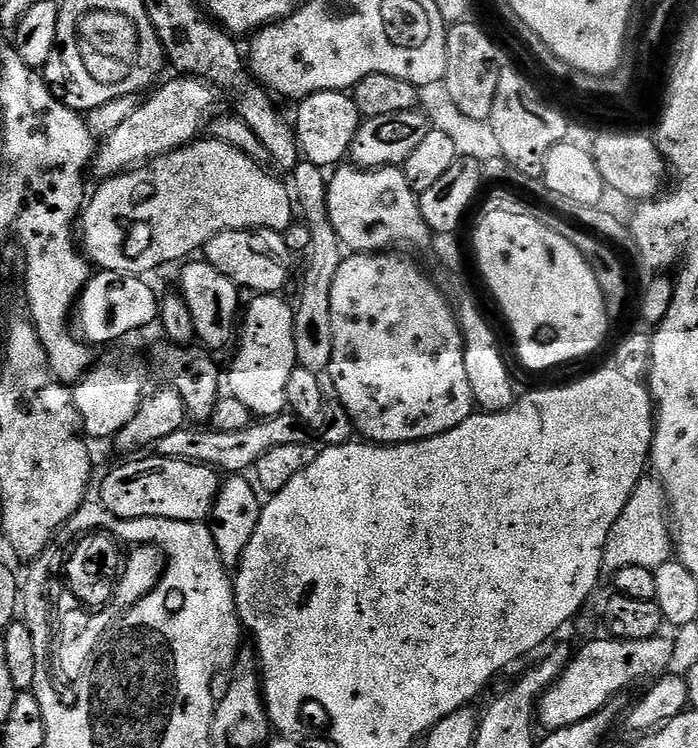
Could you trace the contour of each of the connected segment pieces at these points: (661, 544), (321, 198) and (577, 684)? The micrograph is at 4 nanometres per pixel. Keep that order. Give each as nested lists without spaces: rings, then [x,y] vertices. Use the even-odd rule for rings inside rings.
[[[656,478],[641,480],[634,494],[630,494],[630,502],[626,502],[626,510],[618,514],[618,522],[614,522],[606,538],[604,568],[612,574],[626,566],[646,566],[655,570],[673,559],[674,537],[666,519],[669,508],[663,483]]]
[[[307,162],[297,164],[290,174],[290,191],[298,209],[299,219],[310,230],[312,247],[307,253],[308,265],[300,280],[300,297],[294,300],[294,350],[299,367],[317,374],[327,373],[334,354],[334,326],[330,314],[330,290],[334,290],[334,277],[338,266],[346,258],[345,249],[336,237],[328,213],[328,181],[325,169]]]
[[[661,634],[645,640],[592,640],[580,653],[573,655],[564,667],[564,673],[548,687],[544,695],[538,701],[538,720],[541,725],[545,724],[548,732],[562,730],[590,718],[598,710],[605,708],[610,701],[617,699],[627,690],[631,684],[640,684],[643,680],[655,681],[665,675],[672,664],[672,644]]]

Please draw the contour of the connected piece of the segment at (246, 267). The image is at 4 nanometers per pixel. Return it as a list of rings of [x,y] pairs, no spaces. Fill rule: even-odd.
[[[239,228],[219,232],[204,245],[202,256],[210,266],[214,266],[214,270],[218,270],[218,274],[226,274],[226,278],[230,278],[237,289],[249,288],[252,294],[283,293],[294,260],[294,253],[286,246],[283,235],[271,232],[269,228]]]

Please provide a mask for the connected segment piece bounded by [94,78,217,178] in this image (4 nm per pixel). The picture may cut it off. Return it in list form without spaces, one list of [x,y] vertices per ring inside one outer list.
[[[176,79],[180,80],[172,80],[169,84],[161,83],[147,97],[149,100],[145,99],[140,108],[134,110],[134,114],[130,114],[130,118],[126,118],[126,122],[122,122],[118,130],[114,130],[114,134],[103,137],[94,161],[94,172],[96,168],[100,178],[119,176],[122,172],[147,164],[149,160],[157,160],[159,156],[173,152],[175,148],[185,148],[203,133],[200,132],[203,128],[205,131],[206,121],[213,115],[212,107],[216,104],[217,93],[212,85],[205,84],[203,80]]]

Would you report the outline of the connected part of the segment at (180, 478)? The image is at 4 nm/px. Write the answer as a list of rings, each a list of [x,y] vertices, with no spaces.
[[[155,454],[120,464],[100,484],[99,503],[118,518],[174,518],[207,521],[216,507],[222,476],[205,464],[171,460]]]

